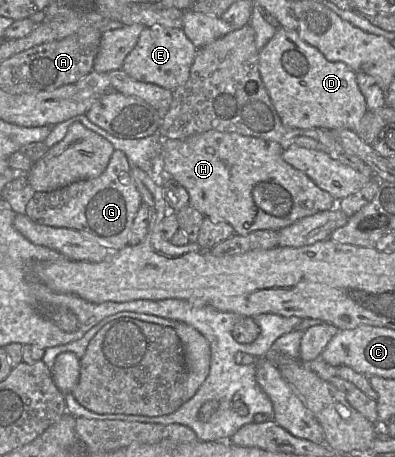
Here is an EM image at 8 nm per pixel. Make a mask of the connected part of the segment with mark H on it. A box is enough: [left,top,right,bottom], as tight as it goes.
[162,131,338,236]

